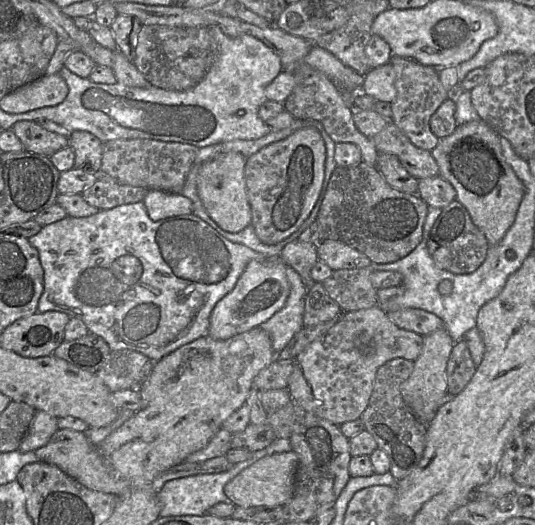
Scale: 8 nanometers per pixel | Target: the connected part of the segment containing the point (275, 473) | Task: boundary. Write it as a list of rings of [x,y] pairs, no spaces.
[[[292,450],[266,456],[246,468],[224,487],[229,502],[236,507],[283,507],[292,498],[298,456]]]

